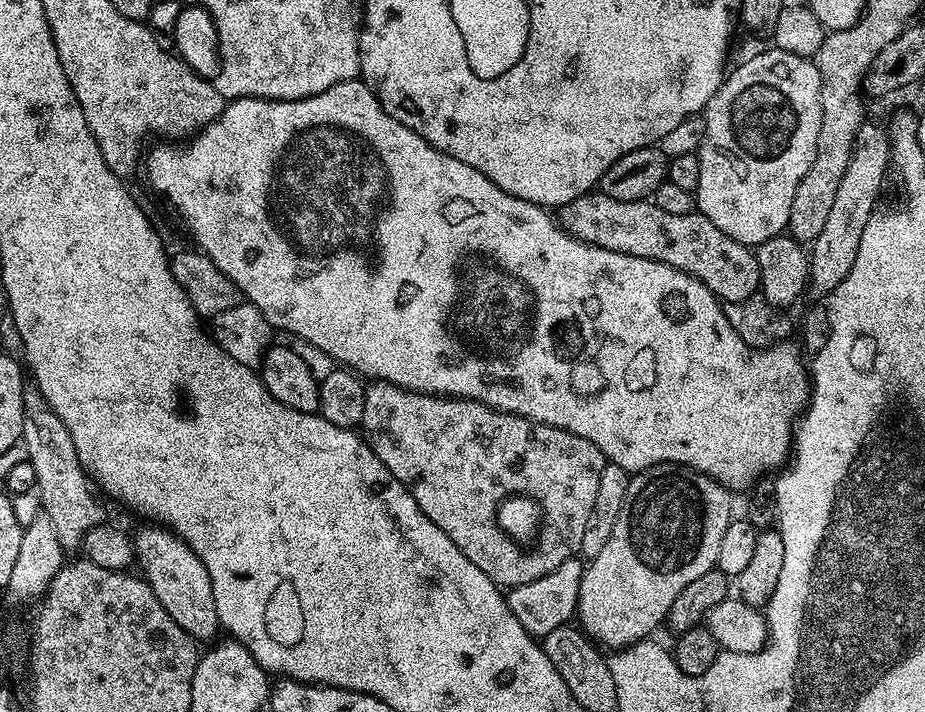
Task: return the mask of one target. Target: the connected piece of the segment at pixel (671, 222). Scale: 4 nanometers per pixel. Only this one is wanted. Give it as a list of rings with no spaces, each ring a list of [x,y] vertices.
[[[593,190],[574,198],[574,202],[563,204],[558,210],[558,219],[565,232],[587,244],[662,262],[698,278],[724,304],[742,302],[760,292],[755,251],[730,238],[730,234],[722,234],[699,210],[690,214],[666,214],[666,210],[658,210],[655,202],[618,202],[618,198]]]

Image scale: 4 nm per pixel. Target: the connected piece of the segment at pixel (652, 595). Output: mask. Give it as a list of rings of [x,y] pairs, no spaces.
[[[656,464],[653,468],[647,468],[635,473],[629,479],[626,486],[626,494],[622,498],[622,510],[618,510],[618,522],[614,522],[614,530],[610,533],[610,538],[607,540],[606,546],[602,546],[602,551],[593,560],[587,561],[584,573],[582,574],[582,582],[578,590],[578,606],[576,607],[575,619],[578,621],[584,635],[593,644],[604,650],[628,648],[632,644],[639,642],[639,640],[649,639],[653,635],[652,631],[659,624],[663,625],[667,621],[670,606],[674,606],[674,598],[678,598],[678,594],[682,594],[682,590],[686,590],[686,586],[690,586],[690,582],[694,582],[694,578],[702,578],[702,574],[711,572],[716,568],[718,550],[722,543],[722,538],[726,535],[726,526],[730,526],[730,522],[734,518],[732,496],[733,493],[725,488],[723,484],[719,484],[718,481],[706,474],[696,472],[693,468],[685,468],[675,464]]]

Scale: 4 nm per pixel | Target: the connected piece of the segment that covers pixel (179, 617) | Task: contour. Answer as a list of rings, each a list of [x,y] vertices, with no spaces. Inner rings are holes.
[[[148,526],[134,536],[134,556],[138,561],[143,579],[148,581],[154,598],[162,602],[166,614],[186,630],[197,642],[212,642],[221,631],[218,606],[214,606],[214,586],[210,586],[208,568],[202,566],[198,554],[186,546],[182,537],[174,535],[164,526]],[[216,636],[216,637],[215,637]]]

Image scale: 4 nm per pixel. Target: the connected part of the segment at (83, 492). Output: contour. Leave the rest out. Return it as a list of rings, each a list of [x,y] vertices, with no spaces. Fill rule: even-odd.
[[[35,386],[24,389],[22,448],[28,451],[25,452],[26,459],[34,466],[35,491],[40,492],[40,504],[44,507],[41,508],[43,515],[48,516],[54,524],[58,542],[64,550],[79,549],[86,534],[94,530],[94,526],[105,523],[104,508],[96,501],[97,493],[90,485],[90,477],[78,462],[78,450],[74,450],[70,430],[62,426],[62,418],[58,418],[58,414],[50,410],[50,402],[46,402],[40,389]]]

